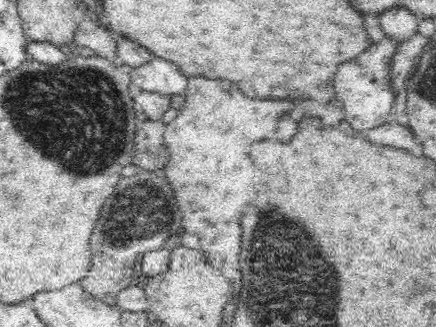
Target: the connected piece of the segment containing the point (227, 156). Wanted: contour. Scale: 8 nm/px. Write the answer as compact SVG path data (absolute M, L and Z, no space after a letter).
M192 76L186 79L184 107L179 109L178 117L165 124L165 142L170 151L170 159L164 163L162 173L170 187L174 189L176 206L182 211L182 229L186 233L202 235L208 227L220 221L234 221L242 215L250 197L256 193L258 177L252 159L248 157L246 147L252 141L266 139L274 131L274 121L290 109L290 101L264 101L248 99L238 89L226 91L226 81L222 79L204 79Z

